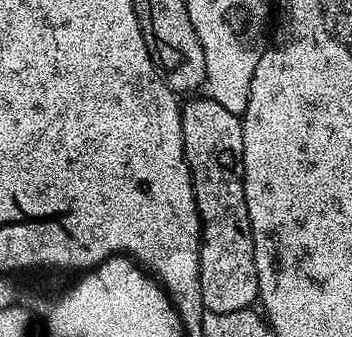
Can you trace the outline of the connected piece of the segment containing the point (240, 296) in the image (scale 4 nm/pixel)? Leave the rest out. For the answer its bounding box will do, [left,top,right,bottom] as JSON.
[181,97,258,315]

